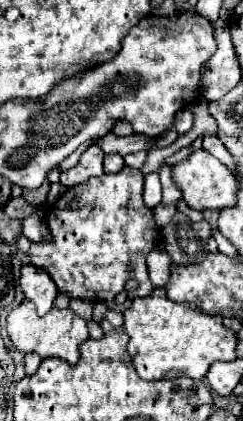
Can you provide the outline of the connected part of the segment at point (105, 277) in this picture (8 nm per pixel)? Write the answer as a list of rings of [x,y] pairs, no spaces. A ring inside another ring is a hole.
[[[122,168],[118,174],[104,174],[100,178],[90,178],[78,186],[68,188],[50,206],[46,216],[50,242],[30,246],[28,250],[30,264],[48,272],[60,294],[68,298],[104,302],[110,310],[116,310],[116,312],[124,312],[130,306],[130,300],[134,300],[136,296],[148,296],[154,290],[154,284],[150,282],[150,276],[148,276],[146,256],[152,248],[156,248],[162,242],[162,236],[160,236],[160,228],[154,222],[152,210],[142,200],[142,184],[144,184],[144,176],[140,172]],[[132,278],[136,278],[138,288],[128,294],[128,302],[118,304],[114,296],[124,292],[126,282]]]

